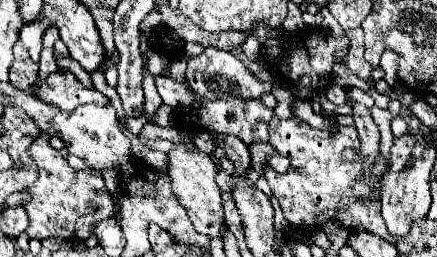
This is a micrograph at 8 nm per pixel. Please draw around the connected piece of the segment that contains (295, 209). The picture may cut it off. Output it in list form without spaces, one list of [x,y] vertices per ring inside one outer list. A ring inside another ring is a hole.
[[[274,116],[270,120],[270,144],[280,154],[290,158],[290,170],[286,174],[266,170],[266,180],[284,212],[284,218],[292,226],[308,226],[318,230],[328,220],[340,220],[348,230],[372,230],[372,234],[388,238],[386,224],[382,222],[382,216],[378,212],[378,196],[370,200],[360,200],[350,188],[352,180],[364,174],[360,166],[358,132],[354,126],[340,126],[340,132],[336,136],[330,136],[324,130],[308,126],[300,118],[282,120]],[[346,148],[358,152],[358,160],[354,164],[342,162],[340,154]]]

